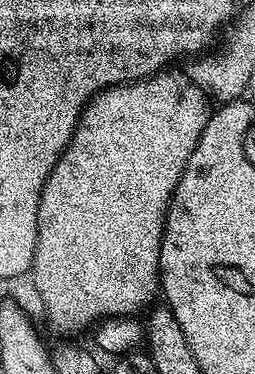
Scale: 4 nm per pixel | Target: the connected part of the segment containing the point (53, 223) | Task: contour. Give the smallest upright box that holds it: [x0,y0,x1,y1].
[32,69,212,331]

